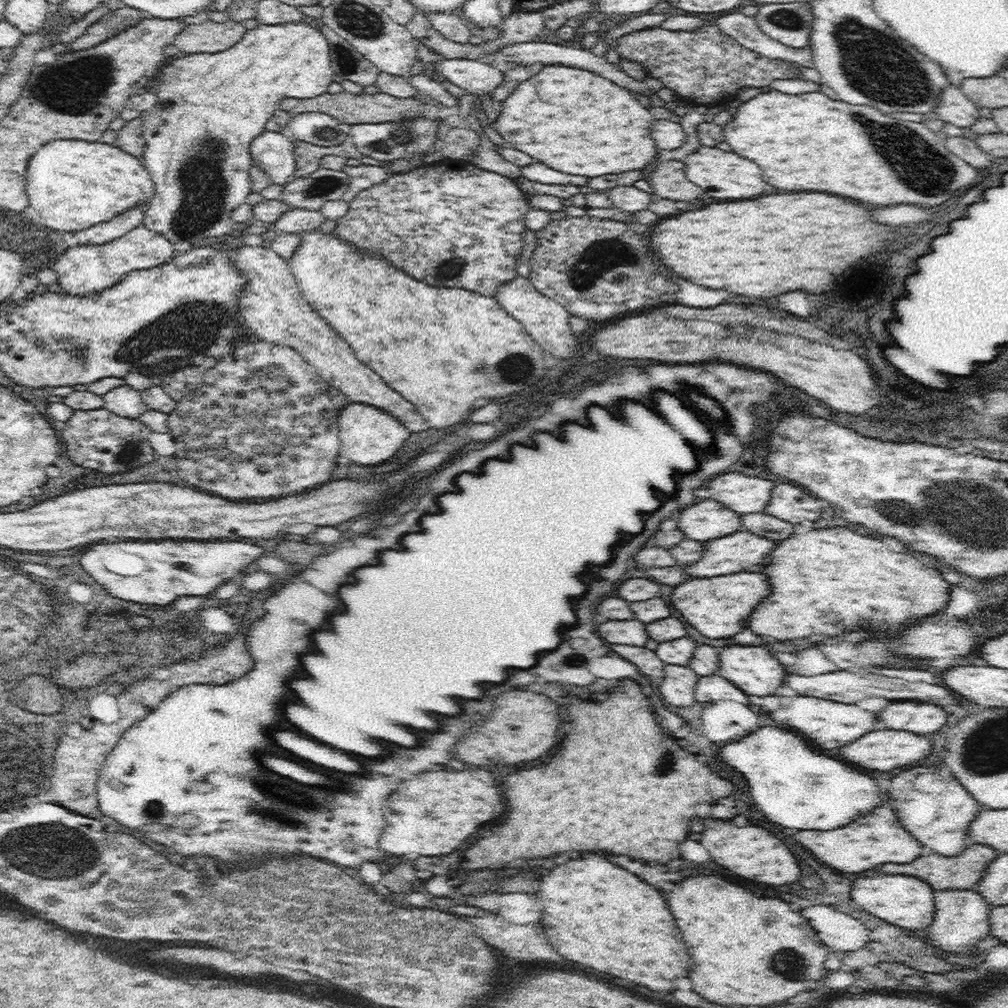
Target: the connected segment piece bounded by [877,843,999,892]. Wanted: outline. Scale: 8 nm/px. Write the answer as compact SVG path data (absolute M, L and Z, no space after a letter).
M974 844L966 846L966 848L956 856L942 856L935 852L925 852L916 860L906 864L884 863L877 866L882 875L904 875L916 877L929 884L934 892L940 890L956 889L972 889L983 876L986 867L999 855L991 846L985 844Z

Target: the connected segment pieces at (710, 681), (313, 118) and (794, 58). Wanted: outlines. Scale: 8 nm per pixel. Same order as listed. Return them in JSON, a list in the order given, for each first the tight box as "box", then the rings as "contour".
[{"box":[695,674,750,704],"contour":[[[716,674],[699,677],[695,686],[695,700],[703,704],[711,704],[718,700],[733,700],[740,704],[750,704],[747,694],[729,680]]]},{"box":[283,112,351,146],"contour":[[[306,112],[291,117],[283,135],[318,146],[338,146],[349,140],[351,125],[322,112]]]},{"box":[714,13,813,68],"contour":[[[728,13],[722,15],[714,22],[719,29],[728,36],[736,39],[742,46],[766,55],[771,59],[784,59],[791,63],[797,62],[800,66],[813,68],[812,51],[806,48],[792,48],[768,36],[756,22],[753,16],[743,13]]]}]

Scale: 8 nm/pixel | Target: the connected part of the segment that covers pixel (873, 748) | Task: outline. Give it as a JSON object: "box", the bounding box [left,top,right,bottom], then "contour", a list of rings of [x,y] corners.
{"box":[834,727,932,772],"contour":[[[878,727],[877,730],[866,733],[859,739],[842,746],[834,756],[848,764],[857,766],[864,772],[890,772],[894,768],[900,768],[900,766],[906,766],[910,762],[924,758],[930,752],[930,746],[932,744],[929,736],[920,736],[905,730],[888,730]]]}

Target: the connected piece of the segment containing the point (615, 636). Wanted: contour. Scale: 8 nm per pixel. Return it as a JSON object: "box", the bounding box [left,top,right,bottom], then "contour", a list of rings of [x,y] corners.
{"box":[598,620,648,646],"contour":[[[610,620],[598,626],[598,636],[608,644],[630,644],[630,646],[644,646],[648,634],[644,624],[638,620]]]}

